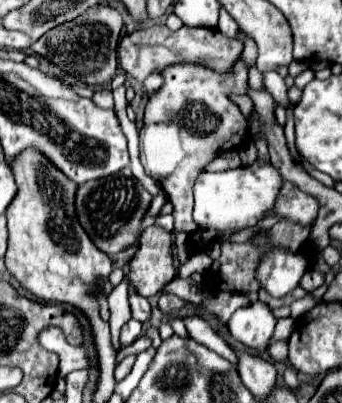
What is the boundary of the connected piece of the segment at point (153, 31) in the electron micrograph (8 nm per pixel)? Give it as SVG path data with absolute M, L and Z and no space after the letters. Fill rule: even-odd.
M165 24L145 26L131 34L127 34L119 42L119 64L127 72L127 76L143 82L153 72L163 72L171 64L191 62L191 64L203 64L215 72L229 72L237 58L243 52L243 44L239 40L231 40L223 36L217 28L189 28L183 26L177 32L171 32Z

